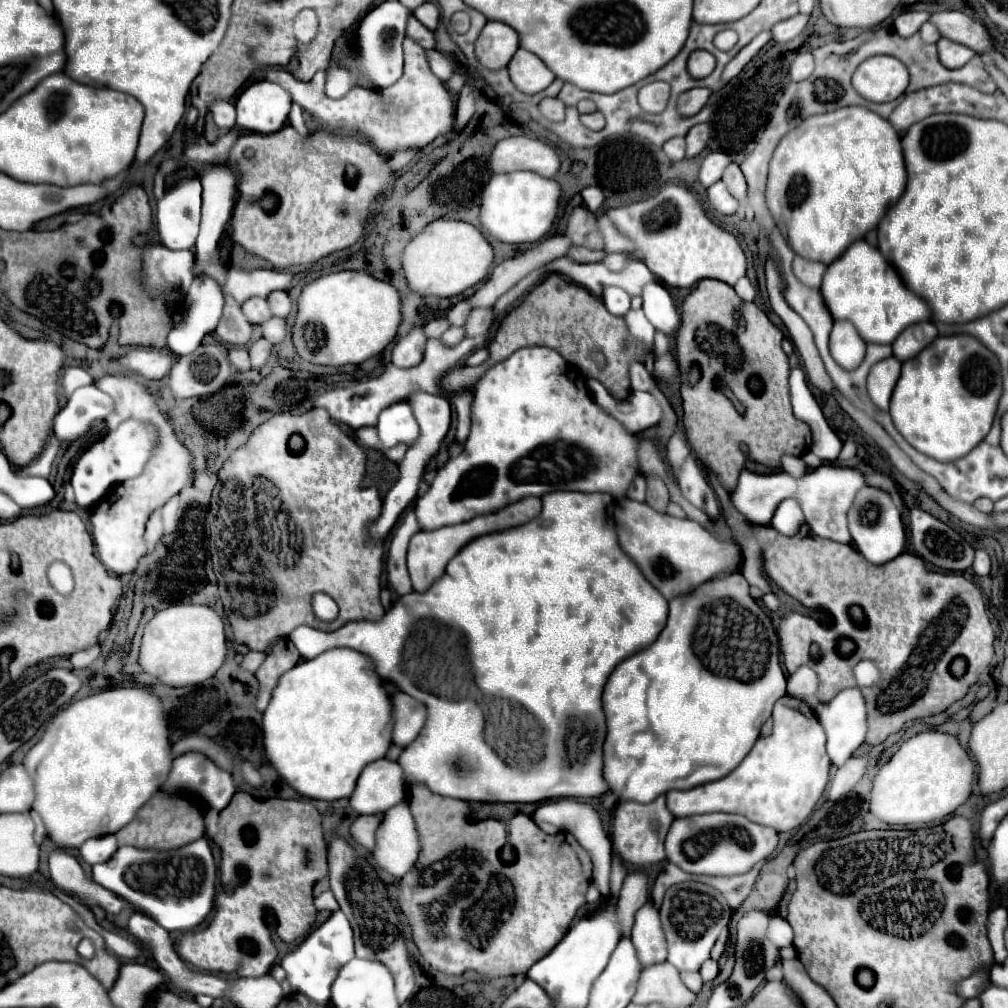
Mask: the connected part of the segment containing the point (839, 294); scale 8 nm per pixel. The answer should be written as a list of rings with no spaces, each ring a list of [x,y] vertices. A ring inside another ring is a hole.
[[[855,241],[841,259],[831,263],[821,281],[821,295],[831,317],[851,321],[865,339],[865,343],[893,343],[893,339],[909,325],[929,319],[931,311],[923,299],[911,293],[897,271],[887,263],[879,249],[871,247],[867,241]]]

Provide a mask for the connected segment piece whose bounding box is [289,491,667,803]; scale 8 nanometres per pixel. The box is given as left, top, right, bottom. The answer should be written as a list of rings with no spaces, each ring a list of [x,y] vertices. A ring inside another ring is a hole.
[[[557,491],[557,493],[552,492],[543,496],[542,502],[542,519],[537,517],[535,521],[525,523],[521,527],[473,539],[471,543],[467,543],[467,547],[463,547],[449,561],[449,565],[445,569],[445,575],[441,579],[437,579],[437,583],[433,583],[433,587],[429,591],[409,593],[405,597],[399,597],[395,601],[395,605],[379,621],[353,621],[353,623],[347,623],[345,627],[333,631],[333,647],[329,647],[329,633],[313,629],[313,627],[297,627],[289,635],[289,639],[293,641],[293,645],[297,647],[297,651],[301,653],[303,659],[313,659],[313,657],[317,657],[317,655],[321,655],[329,649],[337,649],[337,647],[347,647],[347,649],[363,653],[375,663],[375,671],[381,679],[395,683],[401,691],[405,691],[407,695],[413,695],[413,699],[425,703],[425,707],[429,711],[425,727],[423,727],[421,735],[417,735],[417,739],[413,743],[409,743],[409,747],[405,747],[403,753],[397,759],[397,763],[403,769],[403,775],[407,777],[405,779],[407,783],[425,783],[433,793],[463,799],[463,801],[483,801],[483,803],[499,803],[499,801],[501,803],[537,803],[537,801],[543,801],[543,799],[557,799],[557,797],[589,799],[589,797],[599,797],[607,791],[607,785],[605,785],[603,775],[601,775],[601,765],[603,765],[603,761],[601,761],[603,759],[601,757],[601,743],[603,743],[603,737],[605,737],[605,715],[603,715],[603,709],[601,709],[603,685],[605,685],[609,673],[615,669],[617,663],[621,663],[625,657],[629,657],[635,651],[651,645],[657,639],[657,635],[663,631],[665,621],[667,621],[667,601],[663,599],[663,595],[659,591],[655,591],[643,579],[643,575],[635,567],[635,563],[629,561],[627,555],[621,551],[621,547],[617,543],[616,525],[613,517],[617,502],[615,503],[611,495],[606,493]],[[479,693],[485,695],[485,697],[503,697],[503,699],[511,699],[513,703],[521,703],[535,717],[535,721],[543,727],[543,743],[545,743],[545,757],[539,763],[533,763],[529,767],[519,769],[519,767],[505,765],[503,759],[497,757],[497,753],[483,739],[485,719],[483,719],[483,711],[477,703]],[[577,721],[581,721],[585,725],[587,723],[593,725],[593,743],[591,743],[593,749],[583,751],[581,761],[571,761],[565,741],[573,733],[573,727],[575,727]]]

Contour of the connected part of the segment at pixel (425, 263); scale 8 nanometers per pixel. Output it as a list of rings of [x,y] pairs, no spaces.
[[[437,219],[415,235],[401,253],[407,287],[421,297],[455,297],[485,279],[493,263],[493,249],[483,233],[463,221]]]

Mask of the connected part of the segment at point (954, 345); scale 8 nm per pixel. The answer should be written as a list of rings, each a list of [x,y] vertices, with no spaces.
[[[969,335],[937,337],[921,355],[903,363],[889,413],[911,447],[937,461],[953,461],[985,439],[999,397],[999,361],[987,347]]]

